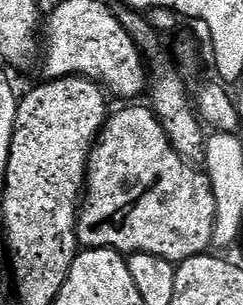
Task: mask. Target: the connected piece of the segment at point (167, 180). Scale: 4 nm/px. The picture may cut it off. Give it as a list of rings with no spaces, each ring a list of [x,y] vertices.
[[[137,104],[126,105],[129,107],[118,114],[117,111],[110,113],[93,144],[89,172],[85,175],[85,193],[77,216],[77,240],[82,247],[91,250],[118,250],[126,256],[150,254],[180,264],[206,253],[213,246],[215,195],[206,175],[172,147],[153,110],[145,104],[133,105]]]

